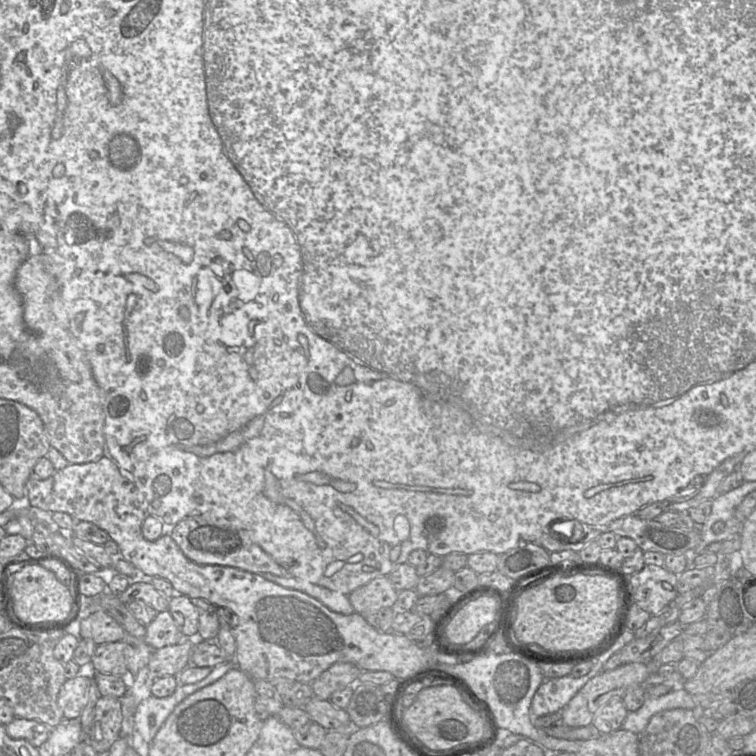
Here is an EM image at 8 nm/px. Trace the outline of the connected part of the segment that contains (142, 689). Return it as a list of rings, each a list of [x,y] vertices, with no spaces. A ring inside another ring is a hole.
[[[144,667],[135,676],[128,675],[124,678],[124,684],[126,685],[126,692],[120,698],[121,710],[122,710],[122,722],[119,737],[124,739],[130,737],[133,732],[134,726],[134,714],[137,706],[149,698],[151,695],[151,687],[155,679],[150,677],[147,667]]]

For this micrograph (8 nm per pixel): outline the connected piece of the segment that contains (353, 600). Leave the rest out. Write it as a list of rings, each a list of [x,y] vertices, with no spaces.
[[[379,576],[351,592],[349,600],[354,612],[366,617],[382,608],[395,607],[398,593],[388,576]]]

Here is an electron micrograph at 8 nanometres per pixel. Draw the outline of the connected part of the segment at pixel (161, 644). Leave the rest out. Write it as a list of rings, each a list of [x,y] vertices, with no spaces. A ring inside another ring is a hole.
[[[168,610],[159,612],[146,627],[144,641],[154,650],[179,644],[183,640],[184,636]]]

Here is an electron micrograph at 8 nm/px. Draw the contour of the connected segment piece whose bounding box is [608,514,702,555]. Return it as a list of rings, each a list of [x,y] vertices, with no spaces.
[[[628,514],[611,521],[608,530],[617,536],[633,539],[644,552],[684,554],[700,543],[702,524],[695,522],[691,530],[684,530],[664,525],[656,519],[642,519],[635,514]]]

